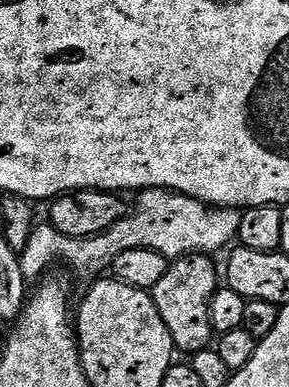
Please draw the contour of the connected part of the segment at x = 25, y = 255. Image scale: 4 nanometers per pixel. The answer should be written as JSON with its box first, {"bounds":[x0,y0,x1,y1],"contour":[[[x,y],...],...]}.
{"bounds":[18,187,241,281],"contour":[[[160,187],[138,192],[136,199],[139,200],[132,211],[130,208],[107,231],[93,237],[65,237],[65,233],[53,226],[36,226],[25,249],[18,252],[24,279],[42,280],[54,263],[64,263],[75,270],[77,278],[95,281],[104,274],[105,267],[114,268],[115,259],[129,249],[153,249],[153,253],[161,253],[168,261],[174,261],[182,259],[184,255],[214,256],[215,251],[222,247],[230,248],[236,242],[241,225],[241,214],[236,208],[211,207],[188,195]]]}

